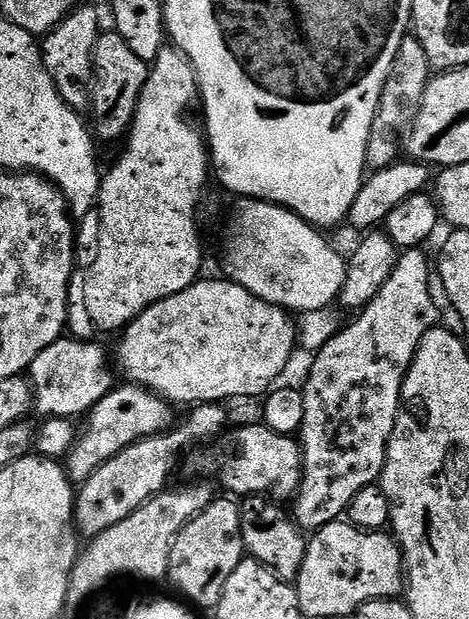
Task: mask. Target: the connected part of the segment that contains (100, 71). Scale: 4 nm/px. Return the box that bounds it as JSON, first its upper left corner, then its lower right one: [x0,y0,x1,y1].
[90,32,149,143]

